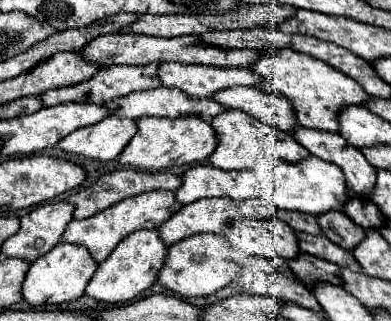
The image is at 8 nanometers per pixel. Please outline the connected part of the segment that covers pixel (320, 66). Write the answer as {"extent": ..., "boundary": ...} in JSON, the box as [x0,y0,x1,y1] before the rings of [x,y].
{"extent":[249,49,371,133],"boundary":[[[289,49],[273,51],[273,55],[261,55],[261,59],[255,61],[249,69],[255,71],[263,79],[261,85],[265,89],[279,91],[293,103],[299,125],[307,129],[337,133],[339,131],[339,121],[337,121],[339,111],[349,105],[363,105],[365,99],[371,99],[371,95],[367,95],[359,87],[359,83],[349,79],[345,73],[329,67],[327,63],[315,57],[289,51]]]}

